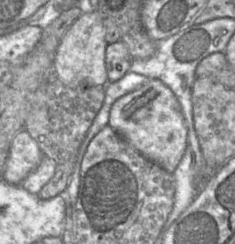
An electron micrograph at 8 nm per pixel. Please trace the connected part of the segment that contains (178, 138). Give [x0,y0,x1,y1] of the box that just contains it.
[109,79,187,173]

